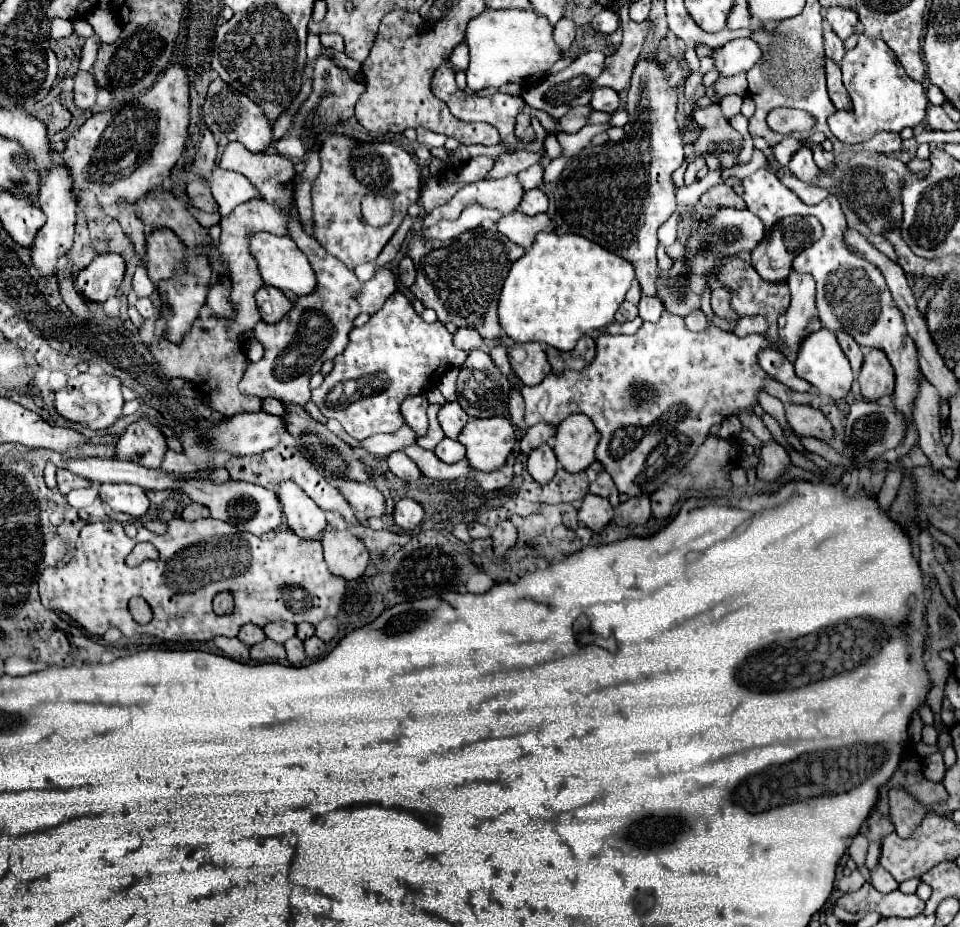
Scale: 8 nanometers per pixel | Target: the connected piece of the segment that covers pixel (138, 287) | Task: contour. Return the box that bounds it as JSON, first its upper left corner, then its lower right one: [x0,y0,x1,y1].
[133,265,155,297]

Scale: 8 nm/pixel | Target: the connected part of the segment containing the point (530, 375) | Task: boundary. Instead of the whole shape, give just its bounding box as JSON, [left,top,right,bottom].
[509,343,551,385]

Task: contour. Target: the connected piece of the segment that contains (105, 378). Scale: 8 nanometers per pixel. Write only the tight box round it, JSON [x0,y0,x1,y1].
[55,373,123,431]

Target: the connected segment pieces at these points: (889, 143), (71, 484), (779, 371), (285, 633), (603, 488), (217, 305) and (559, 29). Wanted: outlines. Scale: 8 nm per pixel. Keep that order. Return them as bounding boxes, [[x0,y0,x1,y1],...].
[[860,132,901,153],[57,469,91,495],[759,349,811,391],[263,621,295,643],[589,471,619,507],[207,283,235,319],[555,17,577,51]]

